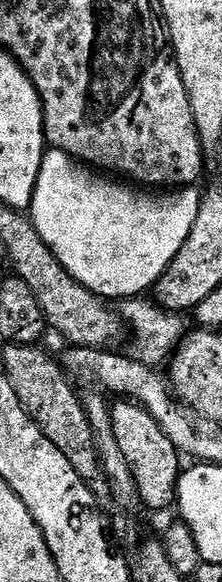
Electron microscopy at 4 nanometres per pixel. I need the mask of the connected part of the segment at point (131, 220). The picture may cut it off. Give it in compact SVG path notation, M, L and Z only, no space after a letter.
M49 149L41 162L31 208L35 229L39 229L39 237L43 237L51 253L55 253L59 265L63 265L79 285L91 289L106 301L144 296L157 284L175 253L183 249L183 241L187 241L187 233L191 233L191 225L195 225L195 217L199 217L202 197L196 186L154 193L116 181L121 182L90 169L67 153Z

